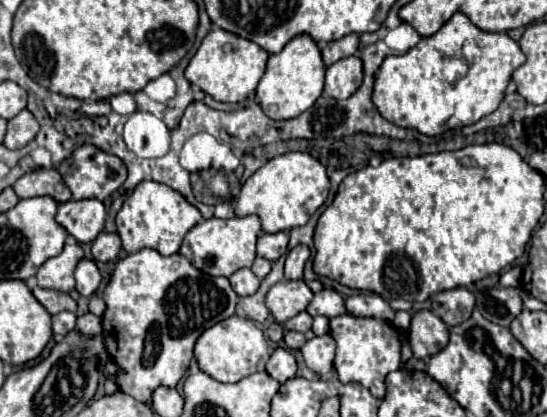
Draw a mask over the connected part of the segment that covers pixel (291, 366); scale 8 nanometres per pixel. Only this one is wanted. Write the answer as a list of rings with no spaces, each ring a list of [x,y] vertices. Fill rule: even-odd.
[[[276,348],[274,354],[270,356],[268,364],[266,364],[266,372],[278,380],[280,384],[284,384],[286,380],[294,378],[296,374],[296,360],[294,360],[294,354],[286,348]]]

